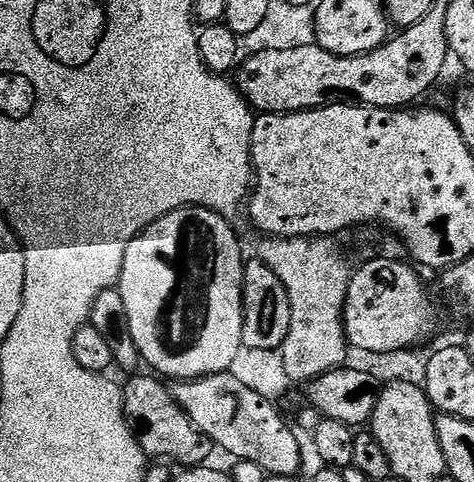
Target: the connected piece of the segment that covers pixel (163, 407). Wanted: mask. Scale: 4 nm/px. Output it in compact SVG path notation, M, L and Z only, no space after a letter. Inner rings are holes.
M136 374L127 385L123 385L124 394L124 417L128 419L128 425L136 436L136 441L142 446L145 457L152 462L167 462L172 464L184 464L180 466L200 466L211 452L214 452L214 445L194 422L174 402L172 389L163 379L155 375L140 376ZM164 460L169 460L164 461ZM172 463L172 464L171 464Z

